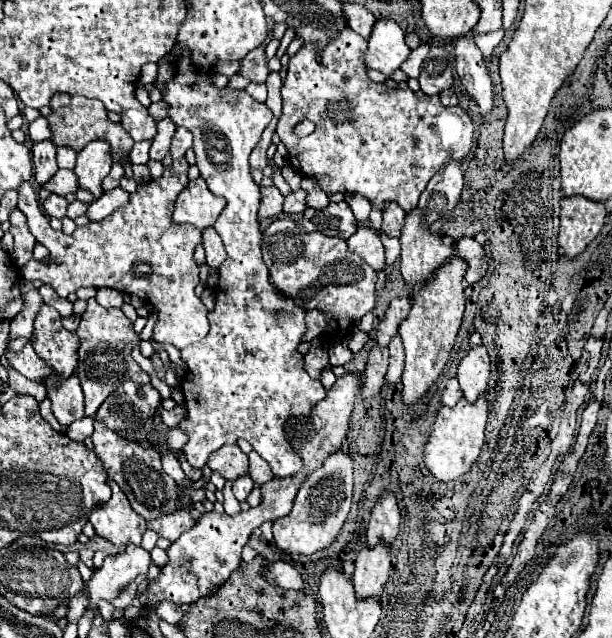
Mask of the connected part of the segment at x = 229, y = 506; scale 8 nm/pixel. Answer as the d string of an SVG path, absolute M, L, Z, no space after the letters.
M226 482L226 484L224 484L222 494L224 494L224 510L226 510L226 514L238 514L240 502L238 502L238 500L234 498L234 494L232 494L232 482Z

